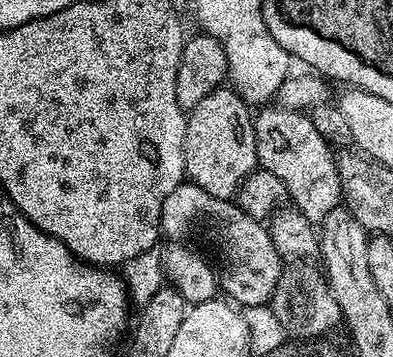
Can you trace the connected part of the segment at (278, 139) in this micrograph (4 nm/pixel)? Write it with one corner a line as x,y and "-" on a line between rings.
265,106
258,112
261,113
256,113
253,121
258,165
283,182
288,199
293,199
294,209
309,221
323,221
332,208
342,203
334,149
325,141
323,134
315,130
312,119
304,111

